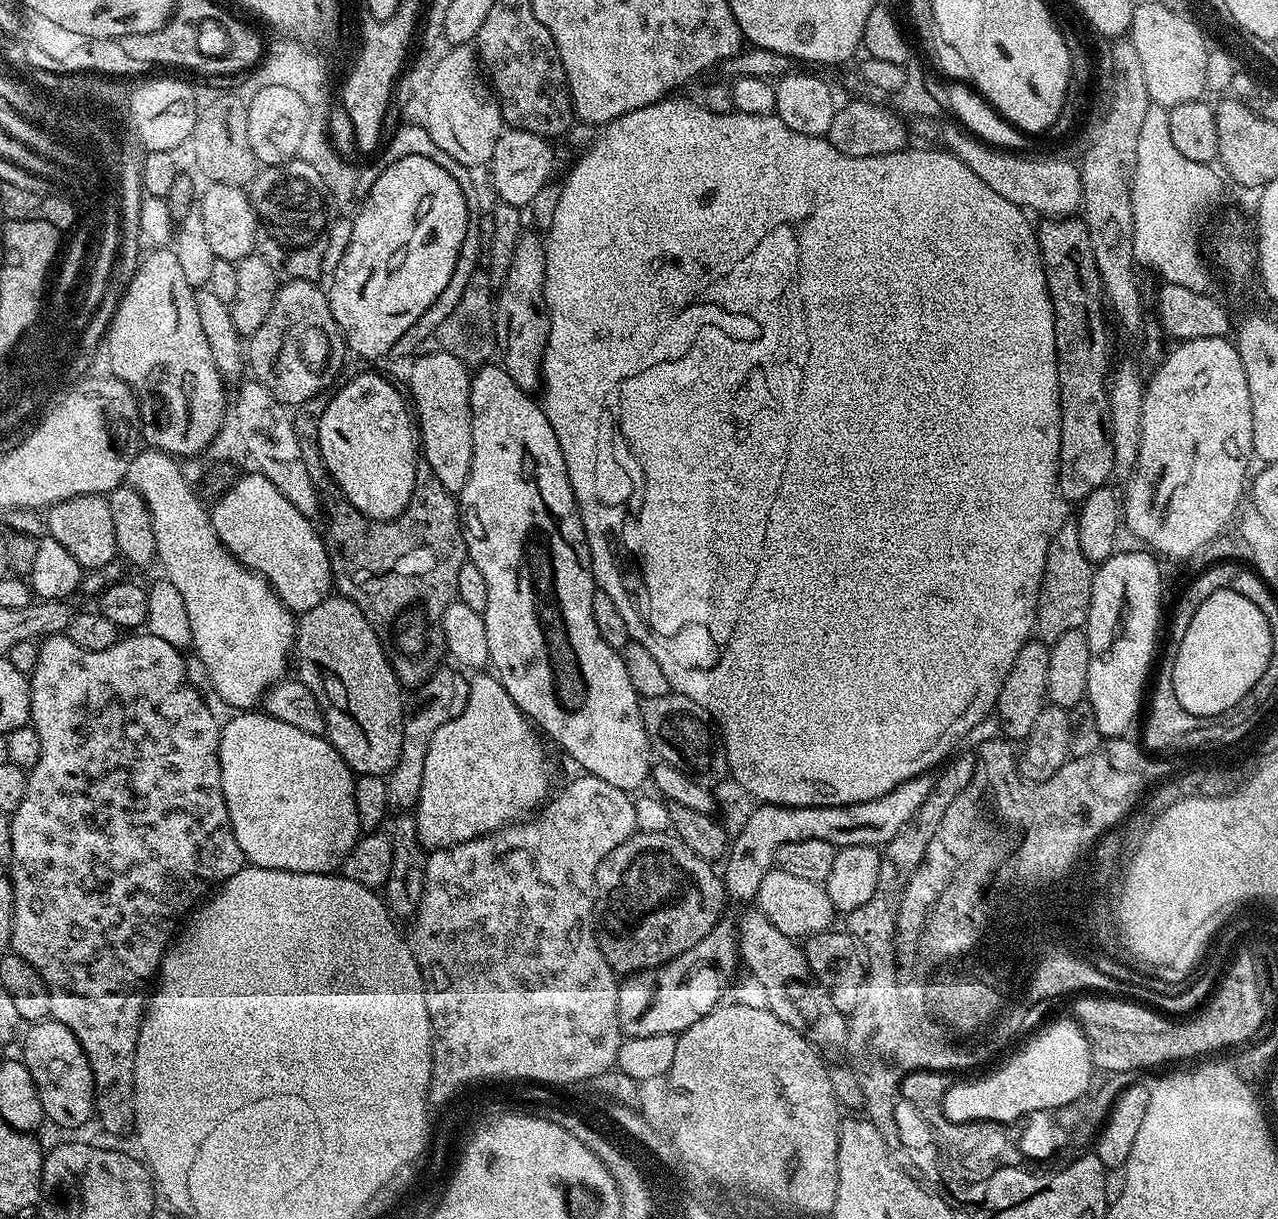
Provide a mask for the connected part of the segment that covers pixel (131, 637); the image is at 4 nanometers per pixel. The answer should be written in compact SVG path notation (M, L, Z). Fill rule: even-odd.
M61 634L41 639L38 647L40 650L38 662L30 677L32 685L30 726L38 734L38 742L42 742L42 758L38 758L38 766L34 766L27 773L28 785L22 798L22 806L18 806L18 810L10 816L12 822L10 879L14 894L10 948L15 955L26 958L26 962L30 962L30 966L34 966L38 974L42 974L42 982L46 982L46 990L50 990L51 1019L62 1022L62 1026L72 1031L90 1062L90 1070L96 1083L95 1119L97 1121L100 1119L101 1126L110 1135L131 1137L136 1127L134 1054L138 1050L140 1023L144 1021L146 1007L146 992L144 996L143 988L148 983L151 985L159 973L164 954L168 951L185 917L213 889L246 867L242 846L238 846L238 838L234 838L230 814L226 810L226 798L222 794L221 727L214 722L213 715L207 710L206 702L199 690L187 681L185 657L181 649L163 638L149 634L128 634L106 650L82 650L82 646L70 642L67 634Z

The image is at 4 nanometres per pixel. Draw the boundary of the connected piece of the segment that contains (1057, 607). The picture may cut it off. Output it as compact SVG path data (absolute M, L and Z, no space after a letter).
M1068 522L1055 529L1048 537L1046 550L1046 570L1042 574L1042 586L1038 594L1036 607L1035 631L1039 639L1051 646L1067 634L1069 630L1084 628L1090 614L1090 598L1092 597L1092 577L1094 565L1082 554L1082 545L1078 543L1078 526Z

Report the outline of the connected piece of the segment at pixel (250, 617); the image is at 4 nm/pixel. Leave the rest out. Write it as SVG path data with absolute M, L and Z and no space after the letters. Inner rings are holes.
M147 446L141 447L135 458L130 462L130 470L128 471L127 483L136 489L136 492L146 502L146 506L150 510L150 518L154 522L154 542L156 543L156 555L158 557L158 564L164 567L163 575L168 578L174 586L178 588L182 599L186 604L186 615L189 618L190 634L192 635L191 647L198 658L206 664L209 671L210 682L212 683L212 691L217 692L237 710L252 710L263 701L264 693L269 688L273 688L275 684L279 684L281 680L285 679L287 670L290 668L290 657L294 652L294 641L296 638L296 620L294 614L282 601L278 598L278 594L272 589L267 580L256 572L251 572L244 564L239 564L234 557L226 550L226 546L218 538L218 534L212 525L212 517L209 509L204 508L204 504L198 497L192 493L193 485L187 478L184 477L184 469L181 461L177 457L172 456L168 452L163 452L157 448L150 448Z

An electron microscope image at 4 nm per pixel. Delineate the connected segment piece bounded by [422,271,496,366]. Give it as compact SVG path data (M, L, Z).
M473 271L462 294L461 302L454 312L441 323L424 341L422 348L425 353L445 352L454 354L462 363L469 366L483 366L493 359L492 348L496 344L494 331L494 288L486 279L483 271Z

